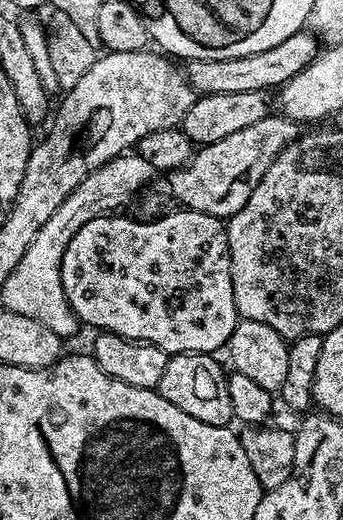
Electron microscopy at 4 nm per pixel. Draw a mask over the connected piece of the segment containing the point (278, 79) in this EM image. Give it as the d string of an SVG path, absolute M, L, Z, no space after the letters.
M308 29L295 32L295 36L287 36L283 44L275 44L275 48L267 48L267 52L255 52L255 56L239 56L231 60L192 60L184 67L188 78L198 95L230 94L231 92L269 92L285 85L291 76L299 76L307 64L311 64L319 53L319 39Z

